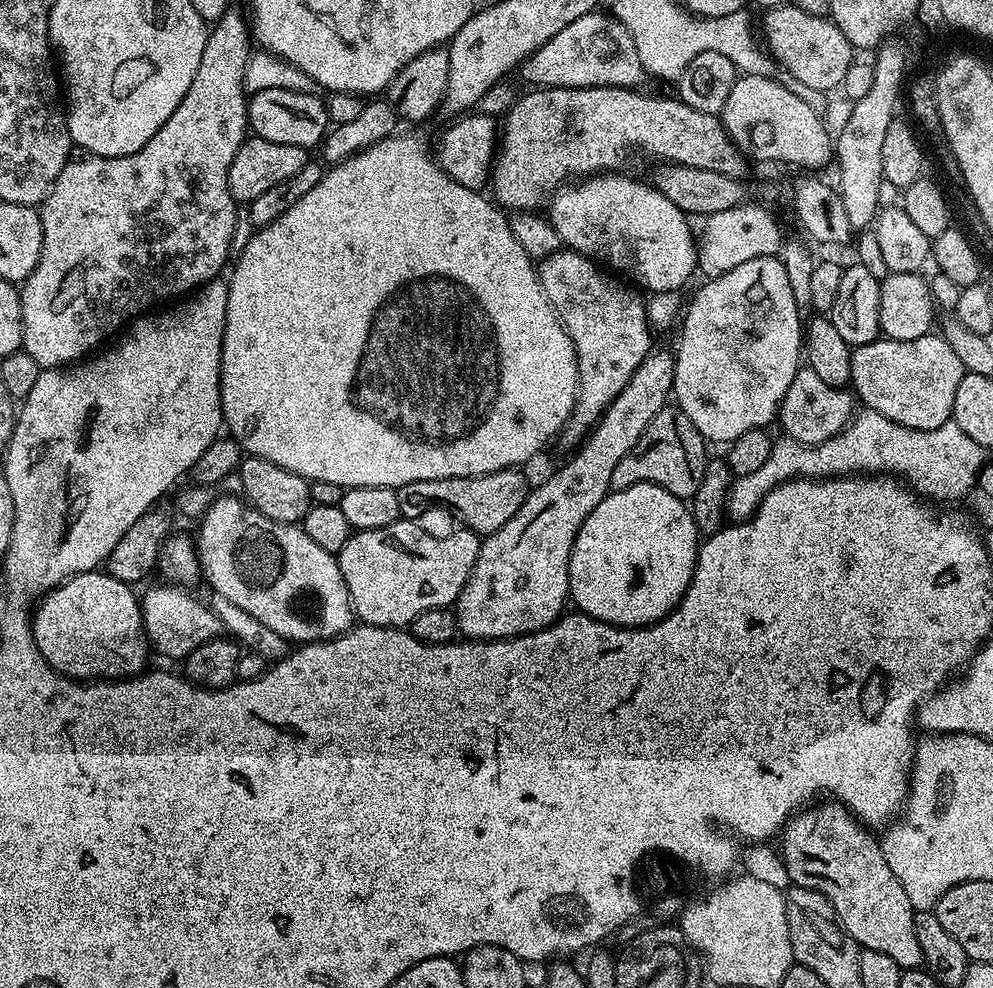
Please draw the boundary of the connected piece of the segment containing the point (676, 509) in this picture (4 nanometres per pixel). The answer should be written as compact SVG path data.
M657 484L609 491L582 522L568 563L568 594L586 616L621 628L656 624L680 605L696 569L698 529L689 505Z

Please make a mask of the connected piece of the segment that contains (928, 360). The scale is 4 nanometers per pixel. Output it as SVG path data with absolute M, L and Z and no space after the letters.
M940 334L910 342L881 338L869 344L857 344L852 350L850 370L851 387L865 409L884 414L891 421L914 430L933 430L952 419L954 393L965 374L958 354L950 350Z

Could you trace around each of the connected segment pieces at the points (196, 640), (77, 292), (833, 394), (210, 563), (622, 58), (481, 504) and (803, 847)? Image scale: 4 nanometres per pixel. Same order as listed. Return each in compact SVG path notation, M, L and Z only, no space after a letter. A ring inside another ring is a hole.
M159 582L153 588L142 592L140 611L144 613L144 633L148 636L148 643L164 656L176 662L183 661L202 642L219 637L222 629L218 618L212 613L203 599L195 600L189 589L177 586L171 582Z
M235 10L223 12L220 19L211 25L206 38L206 50L202 50L202 62L198 62L198 70L194 73L194 82L190 82L190 90L186 90L186 98L178 102L178 110L174 110L174 114L166 118L158 134L154 134L154 138L150 138L150 142L146 142L142 150L125 156L80 154L80 157L77 155L69 159L62 174L58 174L58 178L48 191L48 197L38 208L42 222L42 254L38 258L38 266L34 266L34 270L23 280L22 287L19 289L22 302L22 326L24 327L23 351L28 352L30 358L34 358L34 362L38 362L40 369L63 368L91 357L101 347L99 344L107 336L114 335L116 331L119 333L129 322L160 306L155 306L155 304L170 299L172 295L183 297L199 289L208 281L215 280L221 275L220 271L223 270L224 263L226 263L226 268L230 260L230 242L234 238L234 218L238 207L236 199L230 194L228 171L230 162L234 162L234 154L238 154L246 133L249 131L244 71L246 62L253 51L254 41L249 17Z
M801 366L780 403L778 424L784 427L783 435L806 445L818 445L834 438L851 423L854 417L852 400L854 404L853 393L847 387L834 389L826 386L826 382L822 382L812 368Z
M217 495L216 499L202 515L199 521L200 529L194 532L194 543L196 546L196 554L200 558L202 565L202 576L212 587L211 591L222 598L230 598L230 602L234 602L234 606L246 610L246 614L251 614L254 618L258 618L258 622L262 622L265 626L270 626L270 630L275 630L277 634L282 634L282 638L286 638L289 642L299 642L300 644L310 644L313 640L332 640L335 636L340 636L343 632L349 631L354 624L354 613L352 610L352 599L346 590L346 582L342 578L340 570L340 561L335 555L326 550L322 550L322 546L317 546L310 539L310 534L304 532L303 527L295 524L283 524L282 522L273 522L270 518L266 518L257 508L249 506L239 495L224 496Z
M597 10L570 22L554 38L546 42L523 61L518 75L530 86L546 88L633 88L646 78L637 46L626 26L615 16Z
M520 468L498 470L485 476L470 478L438 478L437 480L419 480L410 482L396 489L398 494L398 510L406 520L419 521L420 515L427 508L445 508L460 519L459 523L481 537L489 536L494 530L506 526L514 514L518 514L518 506L528 497L530 481L525 478Z
M817 803L812 806L817 808L809 807L807 810L797 811L782 829L782 857L791 883L795 887L809 888L826 897L832 907L832 913L836 915L836 921L861 948L879 950L880 953L894 958L894 962L898 962L902 969L921 967L924 955L916 937L916 912L910 906L910 898L906 898L906 890L902 890L898 878L894 878L894 873L890 871L880 849L880 840L872 837L875 835L843 804L827 803Z

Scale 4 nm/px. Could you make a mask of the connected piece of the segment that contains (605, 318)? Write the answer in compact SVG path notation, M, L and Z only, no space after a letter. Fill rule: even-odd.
M571 250L552 252L538 264L540 289L567 330L576 351L576 362L580 365L576 408L562 433L562 440L571 446L579 445L585 439L604 409L623 390L626 382L630 382L634 370L642 366L654 348L654 329L648 323L645 297L640 297L641 293L635 287L619 284L615 275L600 271L604 270L597 261Z

